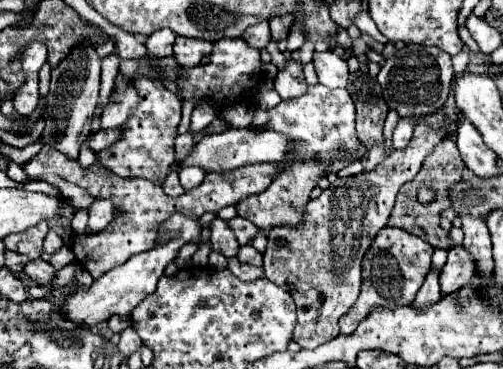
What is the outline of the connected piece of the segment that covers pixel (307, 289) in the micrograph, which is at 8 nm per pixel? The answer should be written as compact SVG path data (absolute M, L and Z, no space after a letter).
M419 117L407 149L393 151L369 173L333 181L319 199L307 203L299 227L275 227L269 231L267 251L263 255L265 277L287 289L297 305L293 341L301 349L315 349L339 335L339 319L359 297L363 255L369 251L375 235L387 225L401 185L419 173L425 155L429 155L443 137L443 131L429 129L425 119Z

